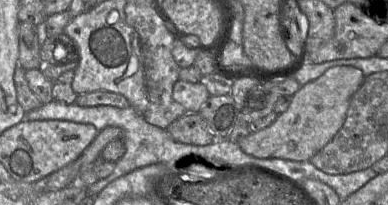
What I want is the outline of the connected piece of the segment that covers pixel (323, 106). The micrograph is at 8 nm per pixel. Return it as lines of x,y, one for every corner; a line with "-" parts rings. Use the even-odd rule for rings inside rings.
335,66
303,86
292,96
288,109
267,128
241,139
237,144
246,154
261,159
280,158
309,161
343,126
350,100
364,81
363,72
353,66

